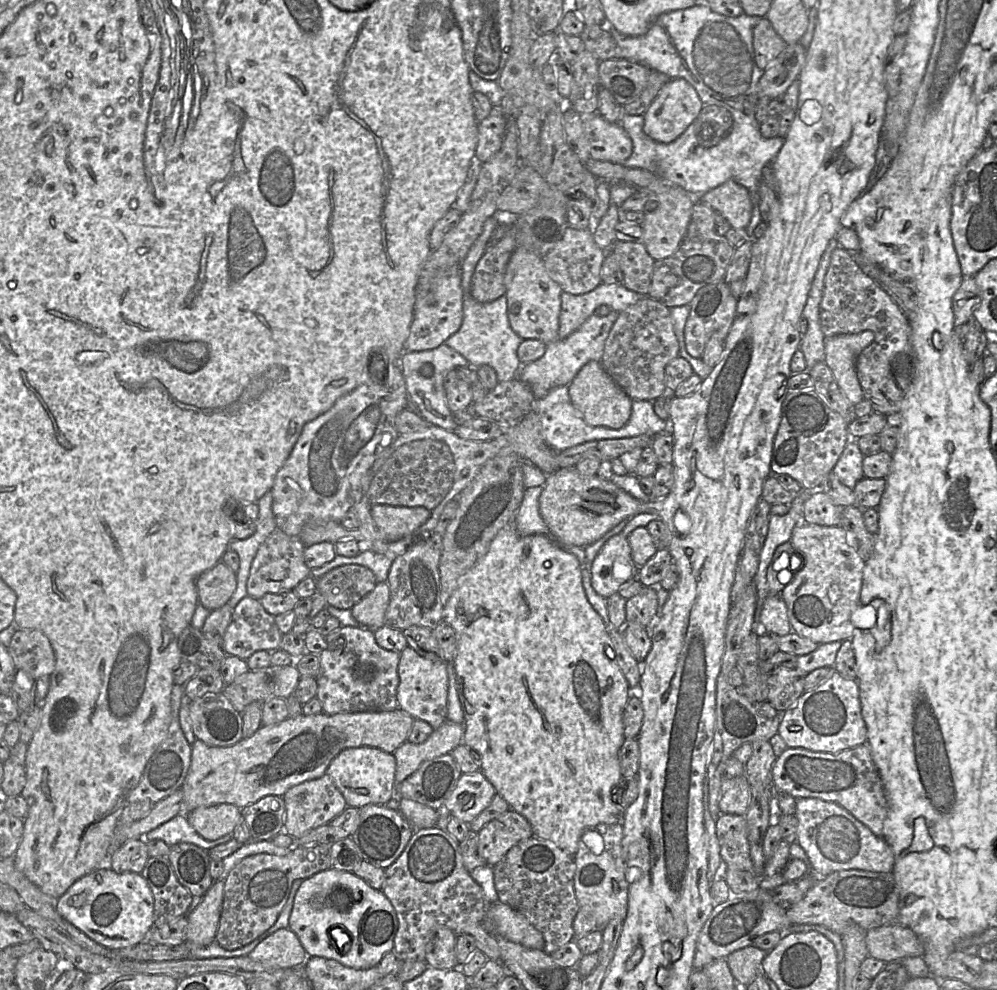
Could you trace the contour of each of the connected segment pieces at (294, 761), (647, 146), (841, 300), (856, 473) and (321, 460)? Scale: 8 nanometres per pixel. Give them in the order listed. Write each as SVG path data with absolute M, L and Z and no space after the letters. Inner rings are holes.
M396 708L392 711L377 711L377 712L356 712L356 713L337 713L333 715L328 715L324 712L312 715L304 715L301 714L296 717L288 717L280 723L261 726L252 736L248 738L242 738L236 744L232 746L210 746L203 742L202 740L196 739L195 742L191 745L192 754L191 754L191 762L186 778L181 786L181 790L183 793L182 801L181 801L181 813L180 815L187 815L189 812L194 810L195 808L201 806L213 806L217 804L233 804L240 809L247 807L250 804L253 804L260 800L261 798L267 795L276 795L283 796L286 791L304 781L320 778L324 774L326 774L326 770L330 764L330 762L343 750L347 748L357 748L362 746L374 747L381 749L387 753L394 753L395 750L404 742L407 741L408 736L411 732L412 725L414 722L414 718L410 716L407 712L402 710L401 708Z
M703 1L687 9L661 14L644 35L637 37L625 36L605 22L621 49L623 59L641 63L669 79L685 79L695 88L704 105L722 106L733 117L730 133L717 145L704 148L699 145L700 120L694 120L676 140L660 143L644 133L644 115L623 112L620 124L633 145L632 153L623 165L646 169L682 187L693 197L700 197L729 180L742 185L748 190L753 204L751 220L745 229L753 241L756 240L754 230L763 221L758 196L758 187L763 180L762 170L777 157L785 142L785 138L780 136L763 137L755 117L759 100L758 82L764 71L755 62L753 31L762 18L744 13L727 17L712 11Z
M840 246L832 252L825 276L820 324L826 337L857 334L866 330L874 333L873 342L856 358L858 379L864 397L874 411L884 415L899 414L916 372L910 320L897 303L862 271L854 255Z
M851 439L839 457L833 472L841 483L853 489L864 476L862 453L856 439Z
M375 351L369 358L369 379L360 385L358 385L351 392L341 396L334 405L323 414L307 422L302 432L296 441L290 455L284 462L283 466L278 470L275 475L272 489L270 490L273 495L272 511L276 522L276 527L282 530L284 533L290 536L299 536L303 526L311 520L323 520L323 521L338 521L340 522L346 512L364 495L367 495L367 491L372 479L372 466L379 454L389 447L400 435L396 428L396 417L405 408L409 407L409 394L407 392L405 379L401 369L400 360L390 360L384 351ZM384 370L384 376L380 376L379 372Z

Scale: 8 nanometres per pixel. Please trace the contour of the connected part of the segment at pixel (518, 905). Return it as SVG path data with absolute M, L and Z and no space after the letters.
M536 836L517 843L493 866L499 901L519 912L543 934L543 950L548 954L575 939L573 920L580 909L574 891L575 869L572 855Z

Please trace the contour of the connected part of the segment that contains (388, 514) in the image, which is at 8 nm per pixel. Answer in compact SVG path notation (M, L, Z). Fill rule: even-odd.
M374 504L371 515L378 529L388 541L396 541L413 533L430 517L425 507L405 507Z

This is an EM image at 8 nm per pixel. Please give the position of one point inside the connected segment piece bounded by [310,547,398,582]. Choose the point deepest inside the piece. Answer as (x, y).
(380, 564)

